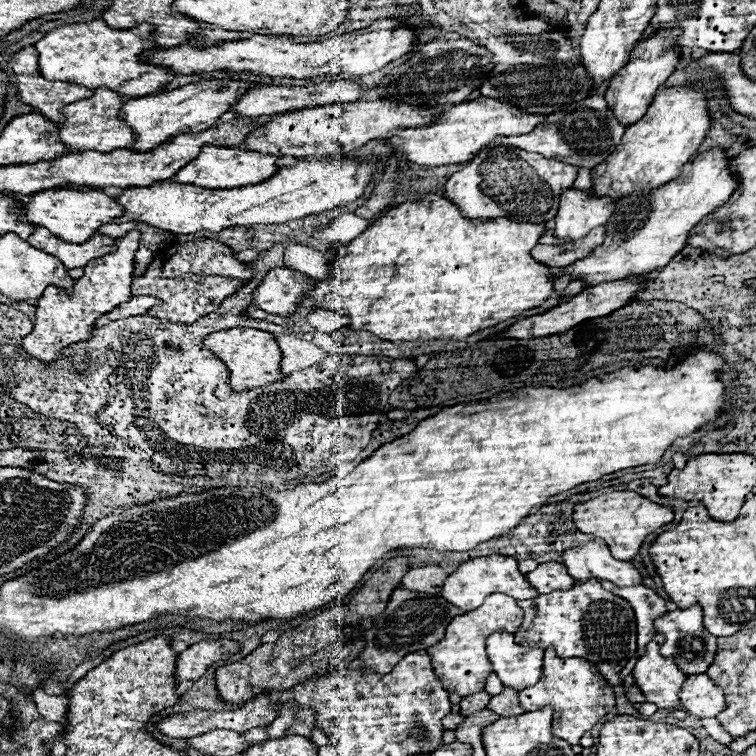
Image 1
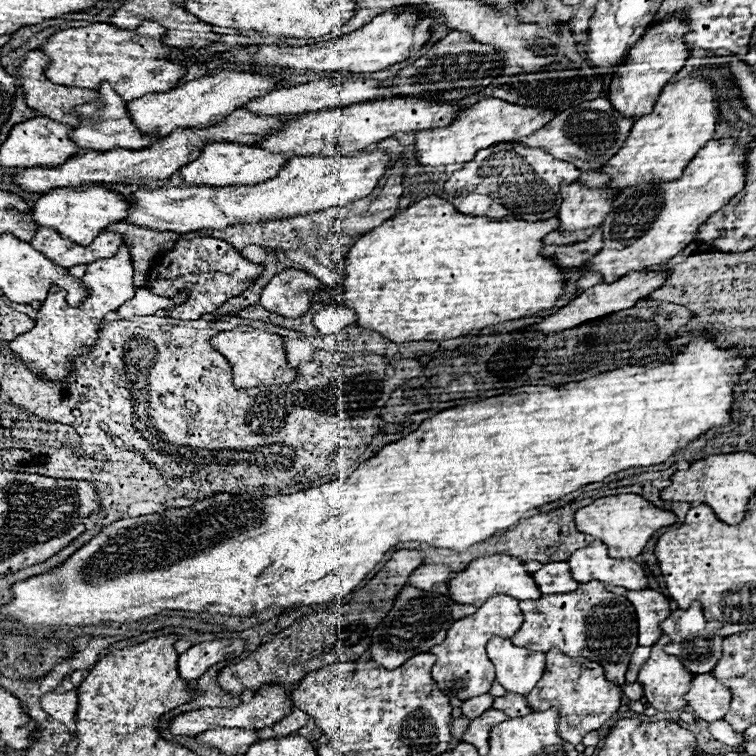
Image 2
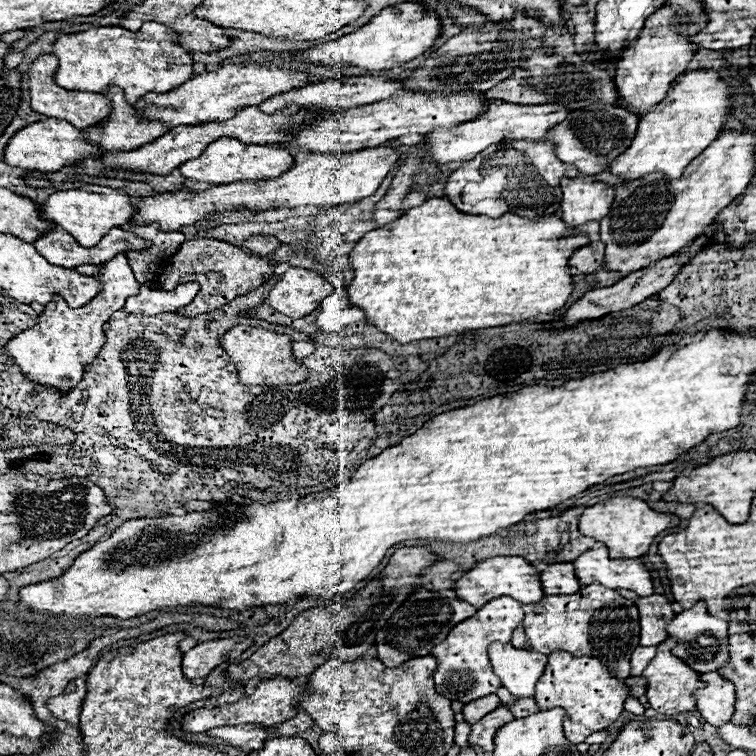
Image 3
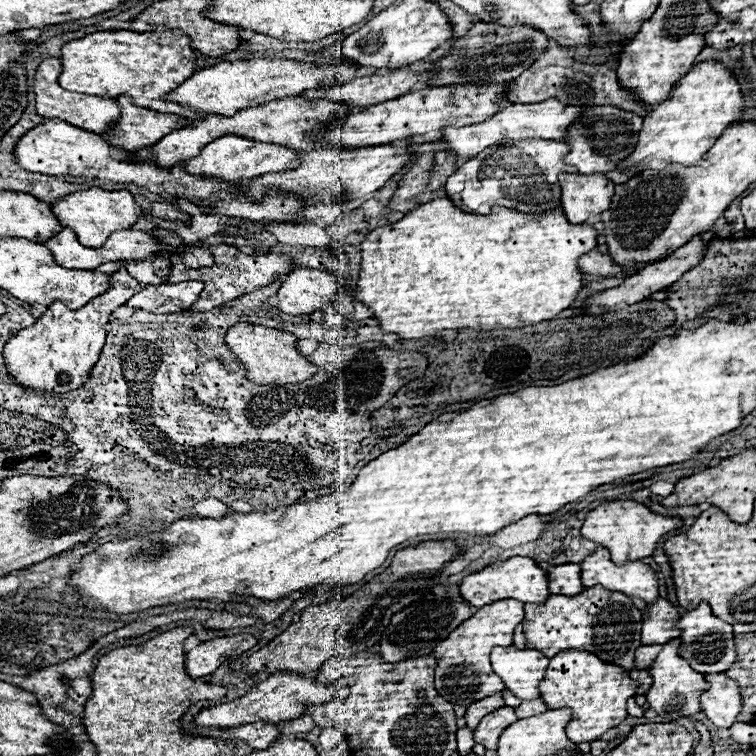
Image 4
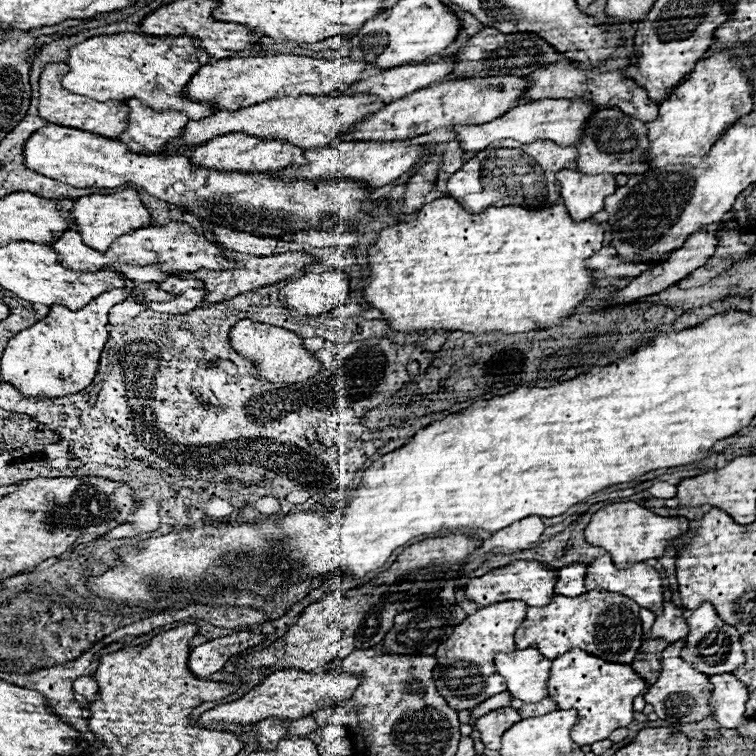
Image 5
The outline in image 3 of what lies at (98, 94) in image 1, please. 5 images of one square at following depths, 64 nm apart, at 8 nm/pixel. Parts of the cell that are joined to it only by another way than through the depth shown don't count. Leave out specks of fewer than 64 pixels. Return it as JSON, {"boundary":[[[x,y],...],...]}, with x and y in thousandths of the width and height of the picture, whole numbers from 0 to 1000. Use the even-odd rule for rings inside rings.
{"boundary":[[[148,114],[148,116],[143,116],[138,124],[146,130],[148,148],[146,148],[146,153],[138,156],[135,161],[130,161],[130,164],[124,164],[124,167],[108,172],[111,183],[114,183],[119,190],[124,190],[124,193],[130,193],[130,196],[135,196],[135,198],[180,198],[180,196],[190,193],[190,190],[204,188],[204,185],[212,183],[214,177],[220,177],[222,169],[220,169],[217,164],[190,161],[190,159],[177,148],[177,143],[164,132],[164,124],[161,124],[159,116]]]}

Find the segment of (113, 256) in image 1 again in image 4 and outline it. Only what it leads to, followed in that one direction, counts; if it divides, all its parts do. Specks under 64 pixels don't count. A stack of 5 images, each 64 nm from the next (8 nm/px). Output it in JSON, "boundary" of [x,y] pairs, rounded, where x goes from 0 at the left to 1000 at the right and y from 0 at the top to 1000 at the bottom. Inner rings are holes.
{"boundary":[[[159,354],[146,362],[146,381],[135,392],[119,397],[119,402],[103,410],[93,410],[82,399],[66,402],[45,431],[26,437],[5,458],[8,484],[13,487],[21,505],[34,513],[61,516],[69,521],[85,521],[106,513],[114,505],[119,487],[130,479],[140,450],[138,429],[143,429],[151,407],[167,402],[167,397],[183,384],[185,376],[167,360],[167,354]]]}

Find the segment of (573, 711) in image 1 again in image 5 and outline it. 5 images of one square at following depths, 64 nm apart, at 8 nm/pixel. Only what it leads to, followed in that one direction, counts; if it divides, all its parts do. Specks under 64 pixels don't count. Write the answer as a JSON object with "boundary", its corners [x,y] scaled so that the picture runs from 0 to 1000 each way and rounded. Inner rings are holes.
{"boundary":[[[757,857],[730,873],[722,910],[725,923],[730,923],[738,937],[759,937],[765,942],[765,955],[754,966],[754,974],[765,987],[775,987],[802,979],[810,966],[825,963],[839,952],[836,926],[852,918],[854,902],[836,886],[836,881],[802,878],[802,873],[791,873],[778,862]]]}

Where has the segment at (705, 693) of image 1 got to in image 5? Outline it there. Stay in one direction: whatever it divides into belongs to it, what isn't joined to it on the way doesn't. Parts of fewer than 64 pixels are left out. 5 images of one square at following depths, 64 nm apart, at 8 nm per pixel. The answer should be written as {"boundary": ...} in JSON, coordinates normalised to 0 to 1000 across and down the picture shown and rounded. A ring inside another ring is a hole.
{"boundary":[[[944,892],[939,894],[944,905],[937,934],[942,937],[942,950],[955,963],[976,963],[984,958],[984,934],[989,926],[987,907],[974,899],[968,892]]]}

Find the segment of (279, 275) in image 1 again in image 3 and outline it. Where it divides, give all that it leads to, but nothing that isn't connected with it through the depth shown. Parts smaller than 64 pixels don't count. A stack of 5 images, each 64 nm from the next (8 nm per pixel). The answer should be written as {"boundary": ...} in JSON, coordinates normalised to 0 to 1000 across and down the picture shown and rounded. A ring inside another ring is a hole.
{"boundary":[[[381,354],[378,362],[373,362],[362,381],[354,386],[349,402],[392,423],[415,413],[426,394],[431,394],[434,389],[439,389],[439,376],[431,373],[423,360]]]}

